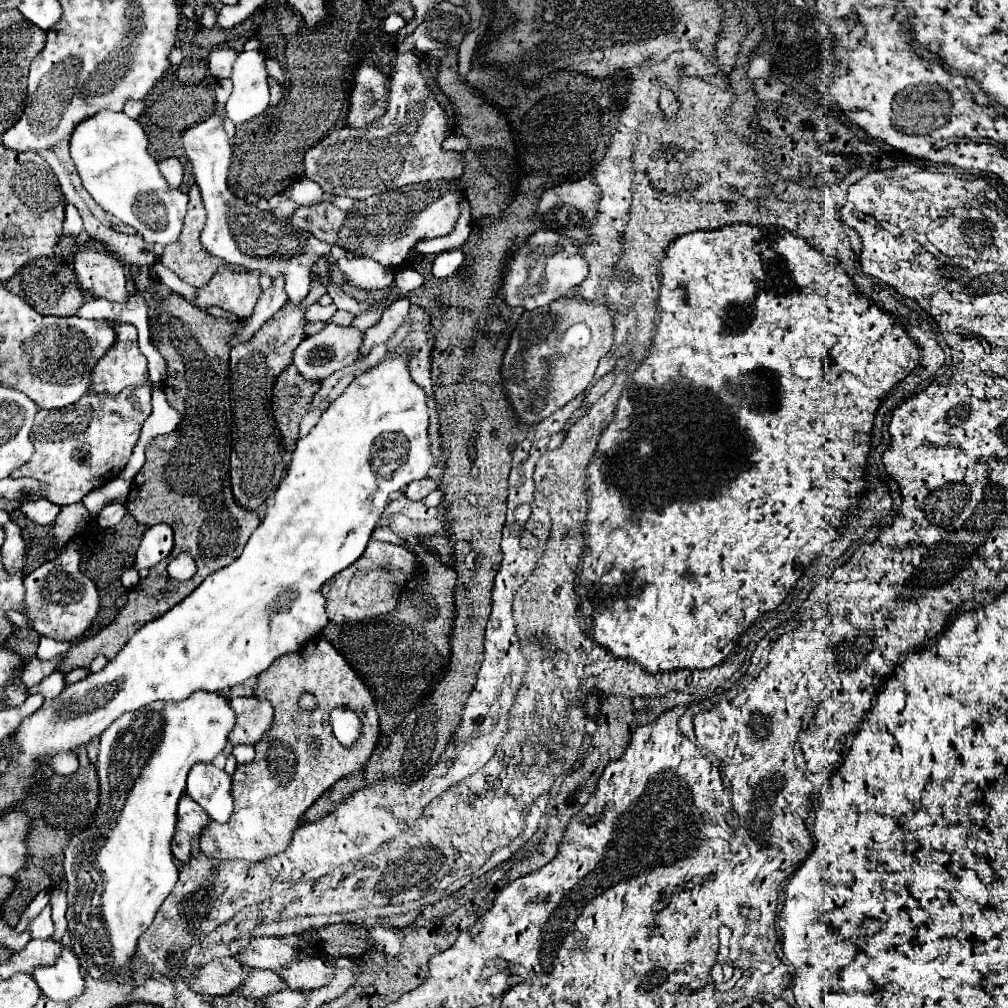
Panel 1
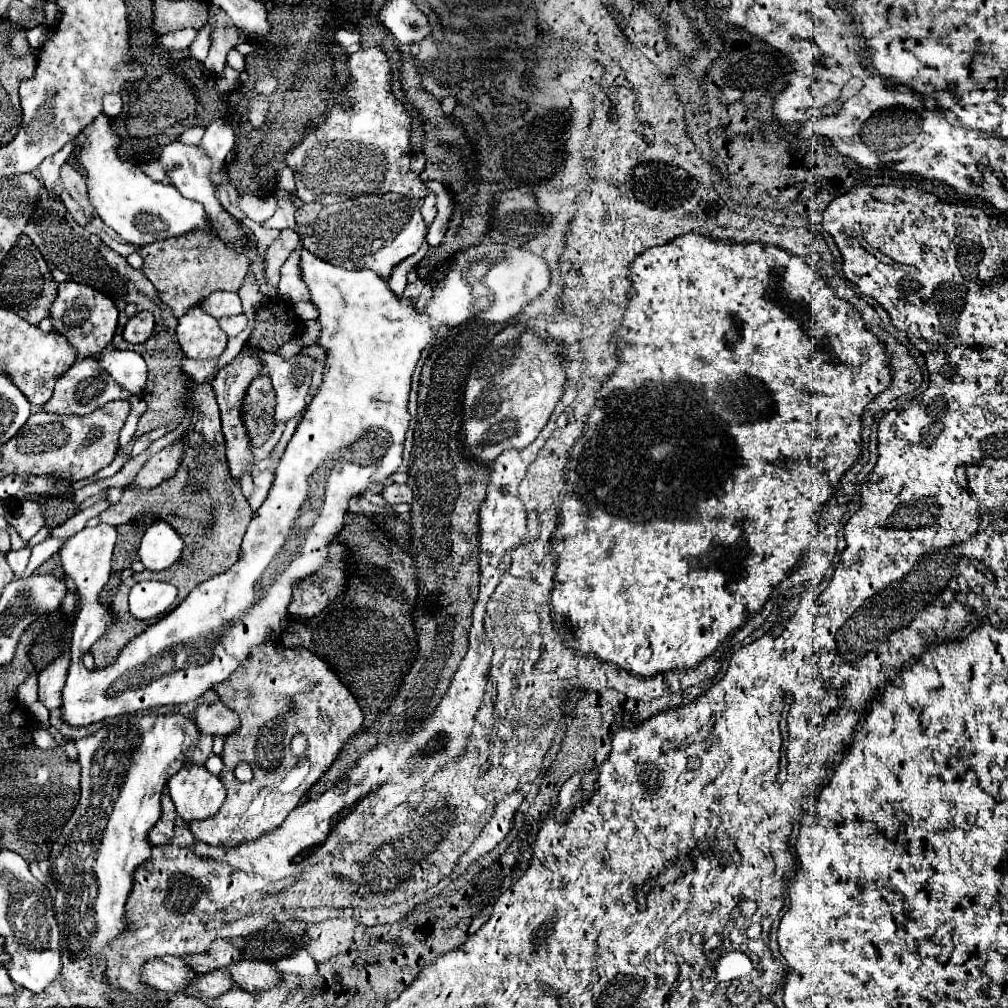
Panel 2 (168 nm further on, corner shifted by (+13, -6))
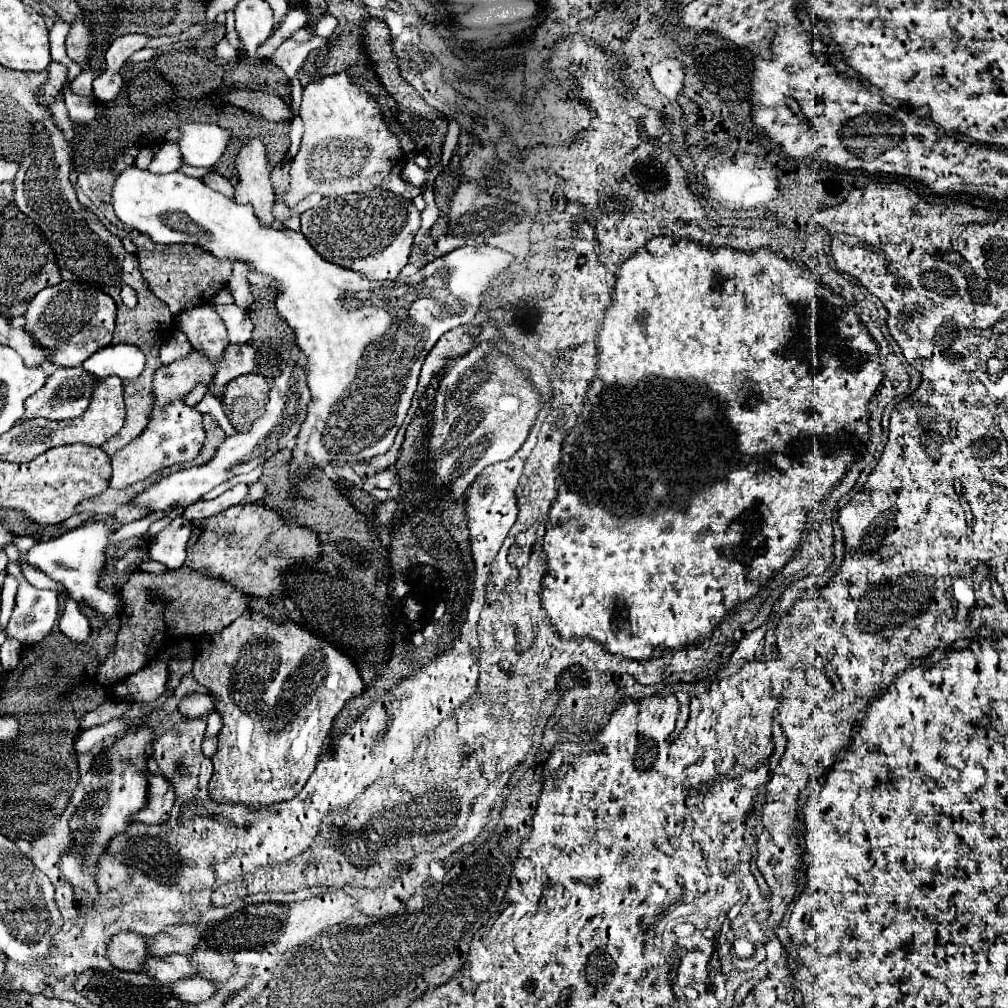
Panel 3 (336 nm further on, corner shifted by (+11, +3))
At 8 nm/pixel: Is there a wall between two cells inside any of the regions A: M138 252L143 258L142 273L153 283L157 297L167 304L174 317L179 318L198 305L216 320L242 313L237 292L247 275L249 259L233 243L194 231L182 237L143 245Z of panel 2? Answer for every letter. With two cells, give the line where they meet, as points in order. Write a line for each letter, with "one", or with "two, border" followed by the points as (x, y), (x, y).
A: two, border (236, 292), (215, 290), (198, 304)

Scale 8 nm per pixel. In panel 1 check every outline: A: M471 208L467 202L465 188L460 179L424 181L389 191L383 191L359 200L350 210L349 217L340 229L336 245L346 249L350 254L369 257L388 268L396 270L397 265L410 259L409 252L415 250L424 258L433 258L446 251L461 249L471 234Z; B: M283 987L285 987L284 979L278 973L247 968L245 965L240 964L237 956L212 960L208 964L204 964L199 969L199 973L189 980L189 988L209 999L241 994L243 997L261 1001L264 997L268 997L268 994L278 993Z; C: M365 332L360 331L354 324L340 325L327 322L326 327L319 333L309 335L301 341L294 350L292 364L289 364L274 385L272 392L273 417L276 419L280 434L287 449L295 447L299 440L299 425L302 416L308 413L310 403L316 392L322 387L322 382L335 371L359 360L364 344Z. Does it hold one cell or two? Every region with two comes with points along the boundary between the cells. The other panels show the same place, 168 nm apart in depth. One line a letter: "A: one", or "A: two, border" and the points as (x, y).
A: two, border (466, 202), (462, 205), (459, 217), (450, 233), (430, 239), (420, 239), (412, 249)
B: two, border (251, 968), (239, 987), (239, 993)
C: two, border (293, 363), (306, 379), (319, 381)

